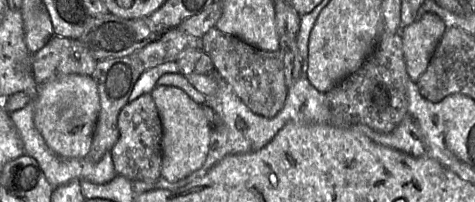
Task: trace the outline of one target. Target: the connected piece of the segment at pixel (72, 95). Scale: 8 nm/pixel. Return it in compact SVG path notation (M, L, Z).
M71 74L37 84L34 125L47 146L63 158L86 158L100 111L97 85L90 75Z

